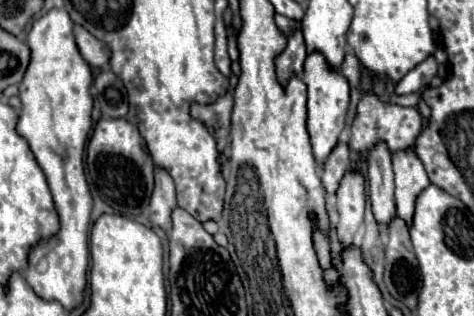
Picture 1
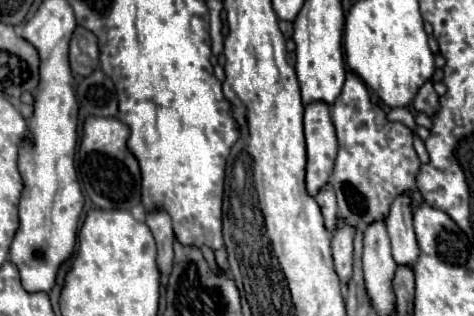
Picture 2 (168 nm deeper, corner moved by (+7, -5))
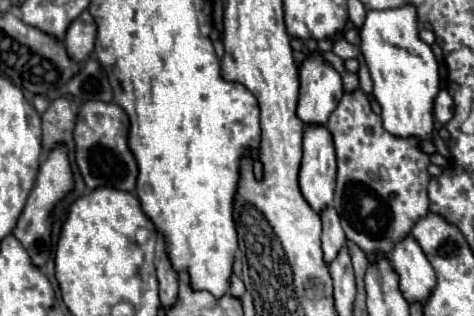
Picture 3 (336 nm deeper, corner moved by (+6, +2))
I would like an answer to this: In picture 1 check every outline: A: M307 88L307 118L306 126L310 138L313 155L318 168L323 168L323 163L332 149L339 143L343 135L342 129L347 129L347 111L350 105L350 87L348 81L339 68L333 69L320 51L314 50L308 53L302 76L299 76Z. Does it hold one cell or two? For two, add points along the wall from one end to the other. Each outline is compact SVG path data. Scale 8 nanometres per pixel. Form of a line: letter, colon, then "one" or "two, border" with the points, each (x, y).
A: one

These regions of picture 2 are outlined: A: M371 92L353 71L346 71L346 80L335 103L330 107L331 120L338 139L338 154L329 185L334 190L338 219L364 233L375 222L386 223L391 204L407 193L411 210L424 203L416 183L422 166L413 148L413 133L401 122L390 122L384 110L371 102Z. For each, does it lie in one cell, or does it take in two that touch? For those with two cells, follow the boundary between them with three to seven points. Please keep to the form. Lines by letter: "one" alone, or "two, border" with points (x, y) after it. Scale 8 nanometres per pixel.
A: one

